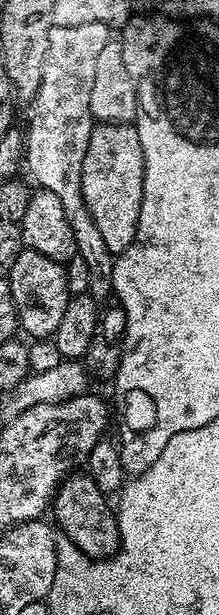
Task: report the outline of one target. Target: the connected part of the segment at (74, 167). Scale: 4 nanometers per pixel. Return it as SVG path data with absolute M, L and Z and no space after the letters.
M102 23L50 27L47 53L43 57L43 75L37 92L28 104L29 124L24 124L23 127L24 166L29 166L29 175L37 182L38 188L59 197L59 205L63 205L63 213L66 214L71 233L75 237L76 254L81 255L87 263L87 294L96 301L110 298L114 256L103 245L103 237L99 237L99 229L95 229L93 218L85 208L81 174L91 130L89 98L91 77L95 77L95 57L103 50L103 45L110 42L110 28L104 27Z

